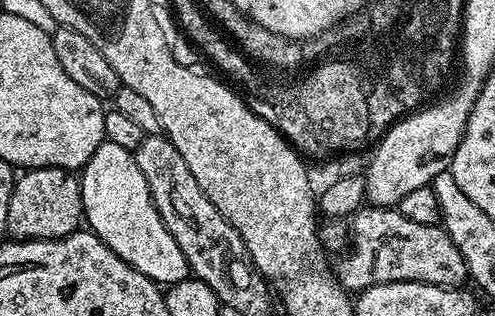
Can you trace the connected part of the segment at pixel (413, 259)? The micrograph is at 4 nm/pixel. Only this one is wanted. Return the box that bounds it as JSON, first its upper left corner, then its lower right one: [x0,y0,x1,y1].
[351,209,469,288]

